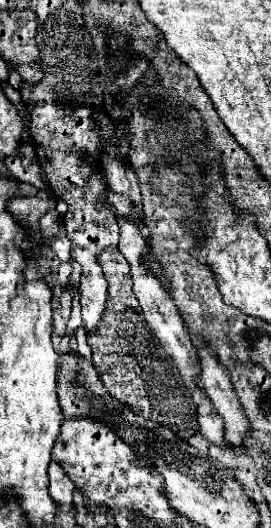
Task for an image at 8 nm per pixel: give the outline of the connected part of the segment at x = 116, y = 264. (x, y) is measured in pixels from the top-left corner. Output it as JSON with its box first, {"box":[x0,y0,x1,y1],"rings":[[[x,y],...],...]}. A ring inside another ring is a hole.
{"box":[98,249,140,309],"rings":[[[108,249],[98,255],[98,261],[104,269],[106,281],[108,281],[108,293],[110,295],[110,305],[114,309],[124,309],[124,307],[140,307],[138,299],[134,297],[132,291],[132,277],[130,277],[130,267],[126,259],[120,255],[118,249]]]}

